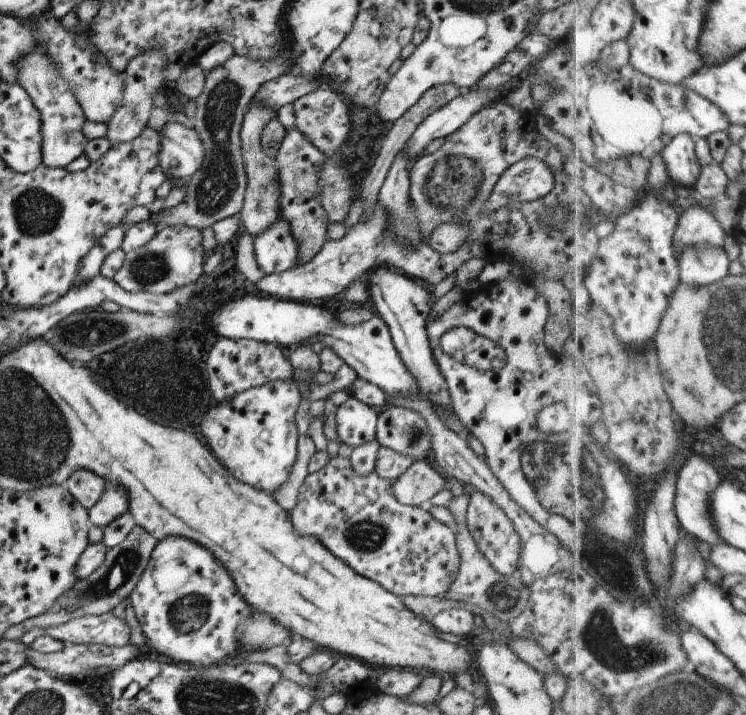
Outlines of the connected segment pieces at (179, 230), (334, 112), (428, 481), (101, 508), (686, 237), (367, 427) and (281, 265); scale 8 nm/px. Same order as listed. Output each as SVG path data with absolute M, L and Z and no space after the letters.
M177 225L161 226L145 245L124 253L122 265L111 280L124 291L147 291L154 295L166 295L194 283L204 272L202 266L206 258L199 246L200 239L200 231L197 229Z
M328 85L319 86L319 88L292 102L295 119L294 128L325 155L331 155L341 147L350 127L351 115L349 111L347 112L347 106L341 102L339 94L333 91Z
M417 459L391 482L391 490L402 505L419 507L445 488L447 480L423 459Z
M105 479L104 489L100 497L86 511L90 523L98 527L104 527L127 510L127 492L117 482Z
M695 206L681 215L675 231L674 249L679 258L685 250L699 245L715 245L724 248L727 232L719 219L705 206Z
M350 395L343 404L337 406L335 414L336 438L341 443L356 447L375 440L377 409L365 406Z
M277 217L252 239L255 260L266 275L286 271L297 264L297 245L285 219Z

